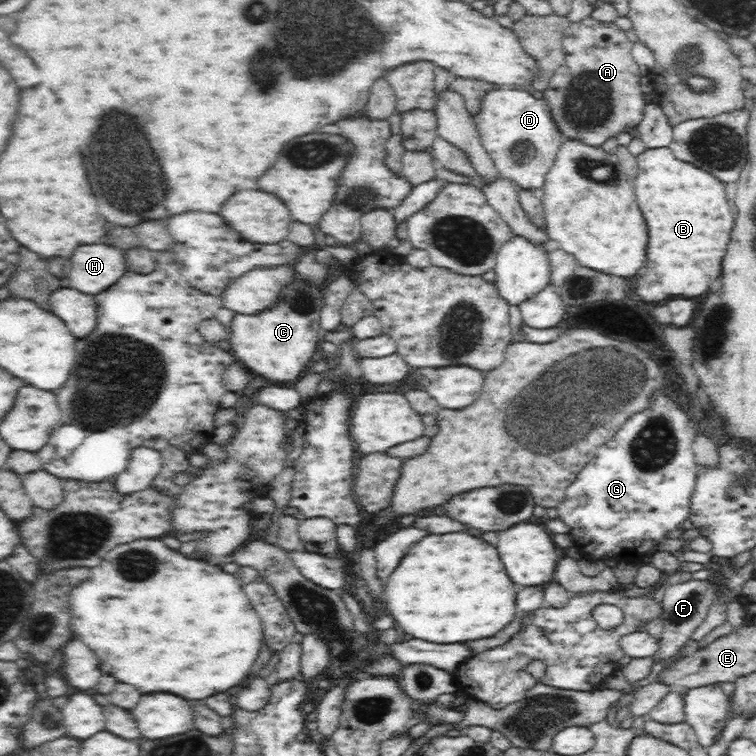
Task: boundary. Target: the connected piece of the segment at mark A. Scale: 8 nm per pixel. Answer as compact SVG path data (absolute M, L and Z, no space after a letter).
M588 16L581 21L569 23L562 39L562 46L565 60L552 75L543 99L550 109L558 130L565 138L576 139L576 142L584 143L589 147L600 148L608 138L637 128L643 119L646 104L642 99L644 93L640 85L643 72L632 57L633 42L628 40L626 31L617 27L614 22L603 23Z

